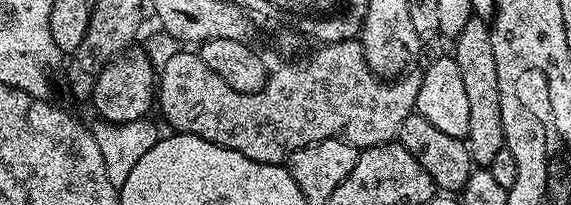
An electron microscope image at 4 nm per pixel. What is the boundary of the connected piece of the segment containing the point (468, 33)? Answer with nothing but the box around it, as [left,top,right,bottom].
[452,16,504,166]

